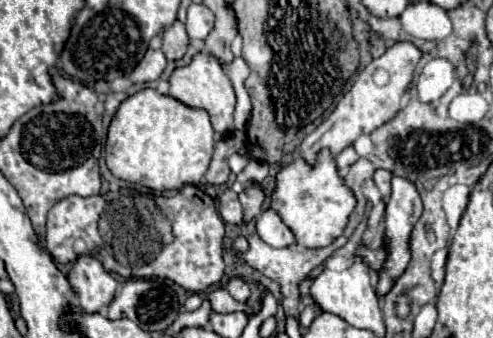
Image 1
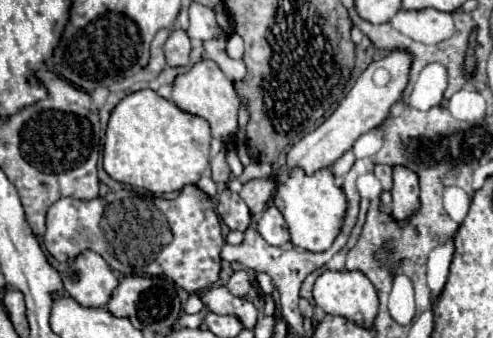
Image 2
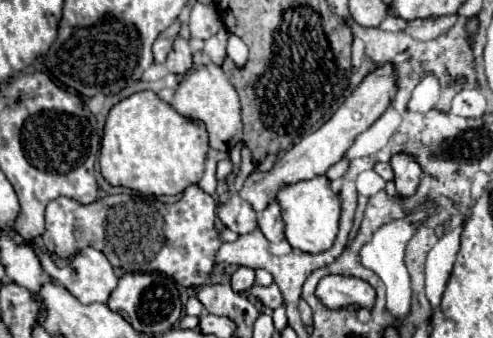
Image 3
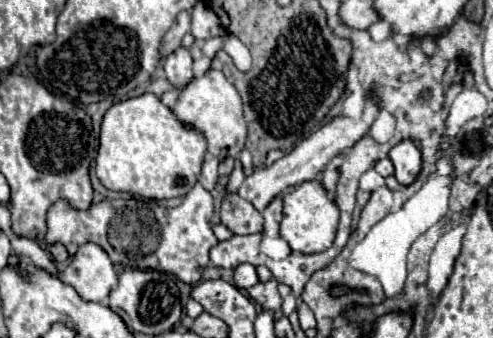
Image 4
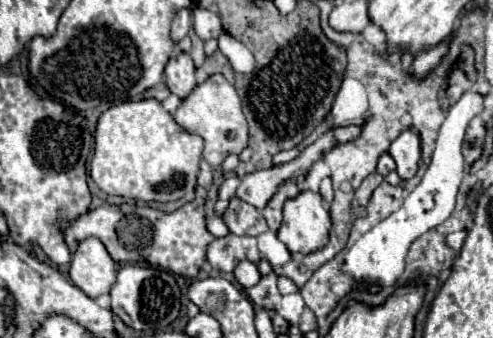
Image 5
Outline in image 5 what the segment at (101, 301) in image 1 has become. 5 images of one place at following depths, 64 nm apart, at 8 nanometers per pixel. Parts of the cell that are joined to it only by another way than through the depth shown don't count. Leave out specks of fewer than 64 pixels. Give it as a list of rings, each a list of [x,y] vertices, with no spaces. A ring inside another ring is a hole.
[[[88,238],[80,242],[78,250],[72,254],[68,276],[88,298],[96,300],[108,294],[116,282],[116,264],[100,240]]]

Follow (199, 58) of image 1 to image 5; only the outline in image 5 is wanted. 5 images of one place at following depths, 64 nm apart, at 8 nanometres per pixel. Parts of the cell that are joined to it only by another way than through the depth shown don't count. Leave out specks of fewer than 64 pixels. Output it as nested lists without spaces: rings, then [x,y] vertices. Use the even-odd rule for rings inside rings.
[[[212,74],[202,84],[194,86],[194,90],[182,98],[174,120],[184,130],[204,138],[204,160],[212,166],[220,166],[226,156],[240,154],[246,148],[248,124],[242,112],[242,102],[236,88],[222,74]]]

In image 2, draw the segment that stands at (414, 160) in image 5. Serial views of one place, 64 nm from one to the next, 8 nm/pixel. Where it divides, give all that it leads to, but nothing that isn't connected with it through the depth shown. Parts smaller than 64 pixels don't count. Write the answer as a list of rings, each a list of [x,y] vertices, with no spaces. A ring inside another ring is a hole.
[[[394,168],[394,186],[392,186],[392,212],[390,216],[396,222],[406,222],[420,208],[418,198],[418,176],[408,168]]]

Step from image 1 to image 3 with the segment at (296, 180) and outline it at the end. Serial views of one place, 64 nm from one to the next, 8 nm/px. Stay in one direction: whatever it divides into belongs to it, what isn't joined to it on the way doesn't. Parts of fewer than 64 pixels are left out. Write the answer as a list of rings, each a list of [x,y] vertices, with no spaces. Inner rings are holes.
[[[326,176],[286,184],[280,188],[276,200],[282,208],[282,220],[286,224],[286,240],[290,242],[292,248],[318,254],[334,244],[340,220],[340,198],[336,192],[332,192],[330,180]]]

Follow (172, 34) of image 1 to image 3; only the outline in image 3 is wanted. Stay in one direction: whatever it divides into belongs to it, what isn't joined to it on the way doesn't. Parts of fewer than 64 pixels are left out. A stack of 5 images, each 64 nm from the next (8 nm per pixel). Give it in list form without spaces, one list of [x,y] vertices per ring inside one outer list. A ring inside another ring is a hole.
[[[182,36],[174,38],[172,50],[168,52],[168,60],[166,60],[166,68],[170,72],[188,72],[192,68],[192,52],[188,46],[188,40],[184,40]]]

